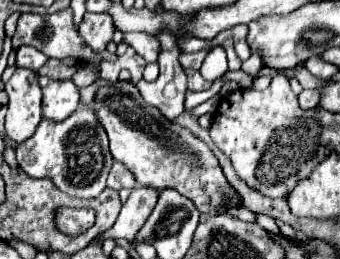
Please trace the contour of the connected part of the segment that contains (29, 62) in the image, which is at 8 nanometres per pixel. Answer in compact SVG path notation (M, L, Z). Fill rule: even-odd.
M20 46L16 50L16 66L18 68L30 68L30 70L38 72L46 62L48 62L48 58L44 58L44 54L40 54L40 50L36 50L32 46Z

